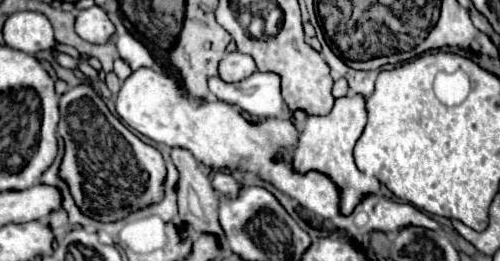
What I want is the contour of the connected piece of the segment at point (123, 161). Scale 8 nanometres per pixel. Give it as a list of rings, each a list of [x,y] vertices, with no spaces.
[[[83,83],[79,87],[69,89],[61,97],[59,109],[61,109],[61,121],[59,121],[57,133],[65,141],[65,155],[59,167],[59,177],[69,185],[69,191],[83,215],[97,221],[121,221],[127,215],[161,201],[161,195],[165,195],[163,185],[165,185],[165,171],[167,171],[163,155],[155,147],[135,137],[107,109],[107,105],[101,101],[101,97],[93,91],[91,85]]]

